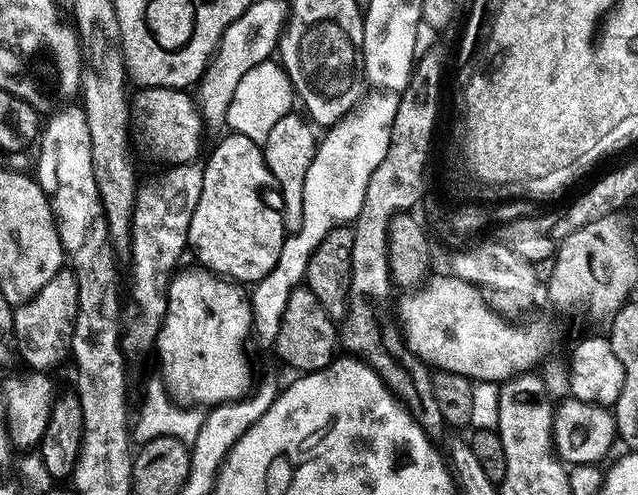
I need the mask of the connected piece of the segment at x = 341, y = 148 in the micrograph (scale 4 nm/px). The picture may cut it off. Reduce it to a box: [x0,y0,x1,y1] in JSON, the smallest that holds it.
[248,87,402,346]

